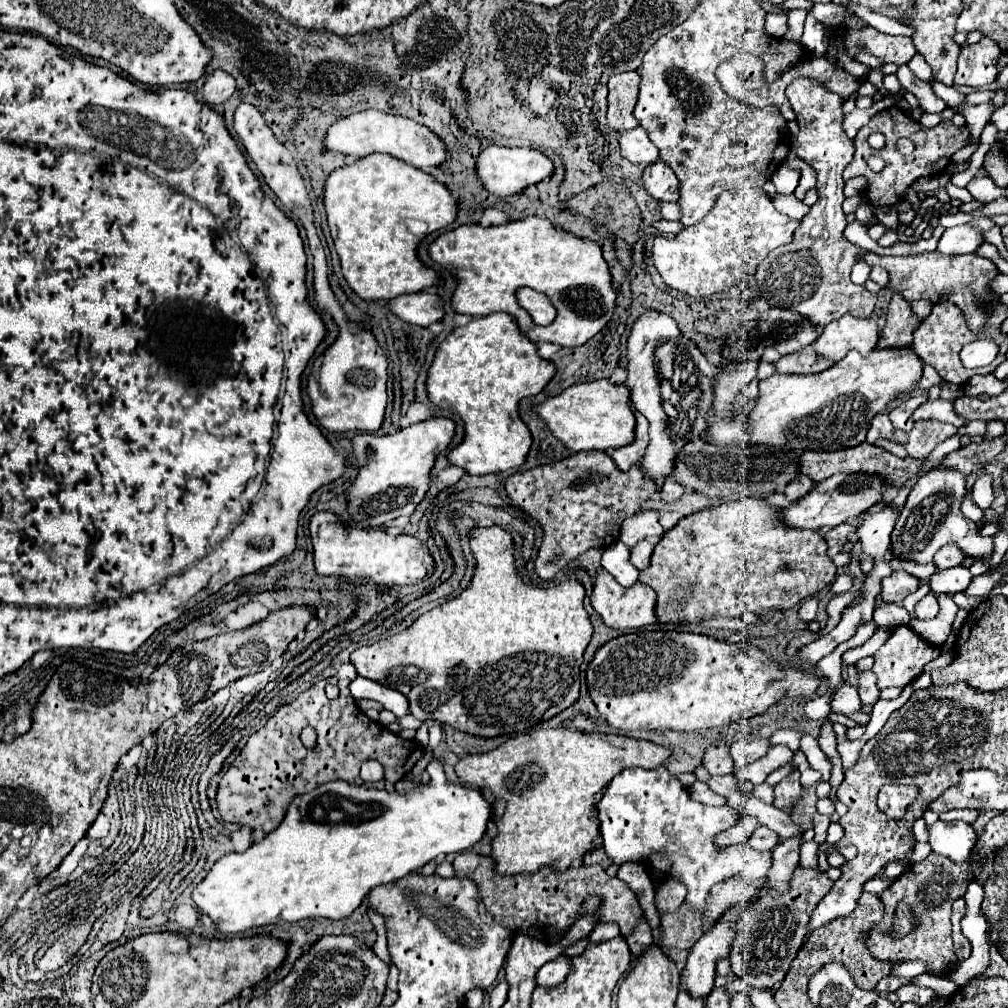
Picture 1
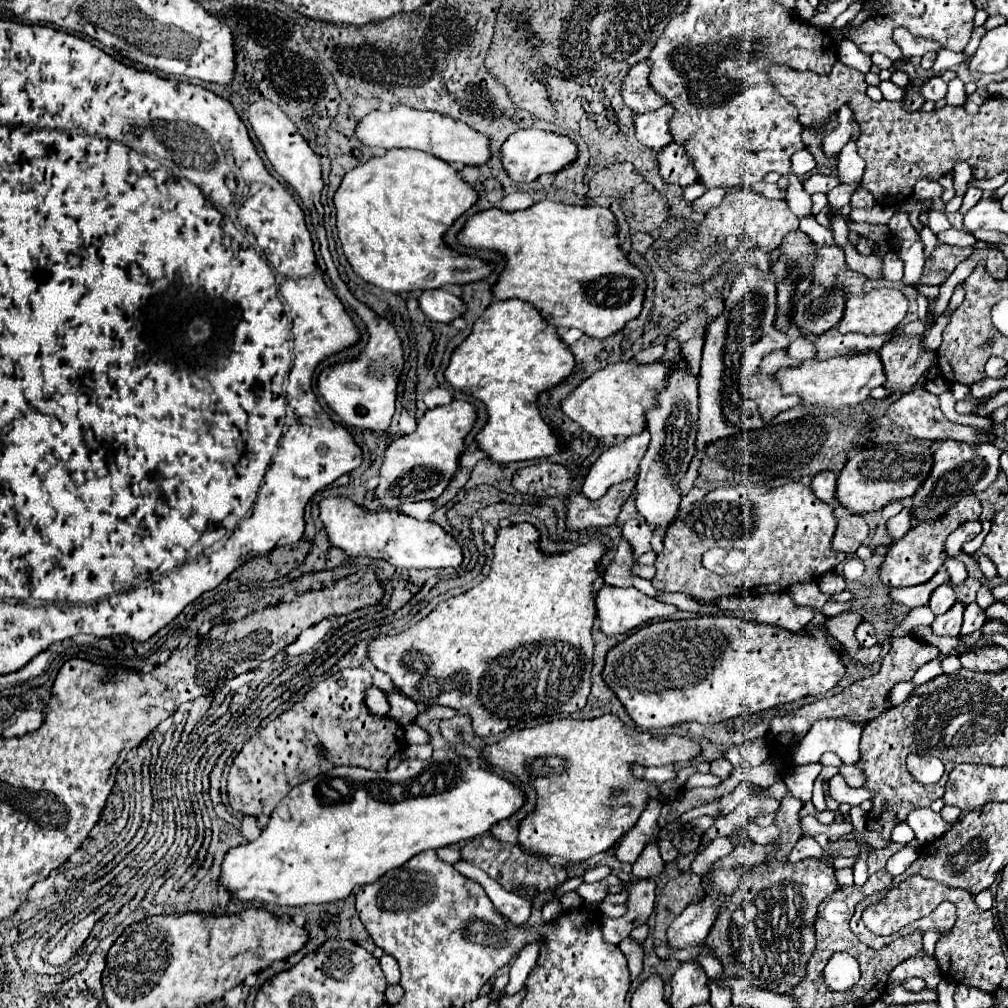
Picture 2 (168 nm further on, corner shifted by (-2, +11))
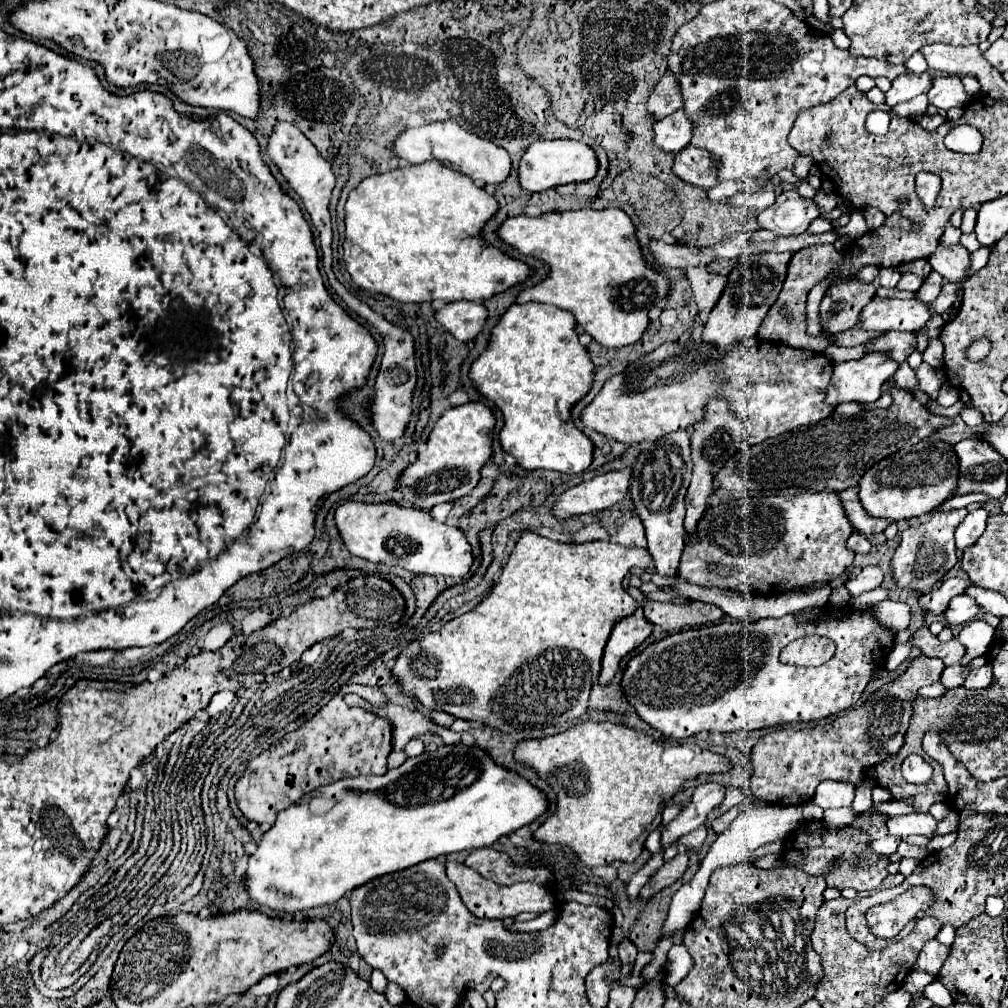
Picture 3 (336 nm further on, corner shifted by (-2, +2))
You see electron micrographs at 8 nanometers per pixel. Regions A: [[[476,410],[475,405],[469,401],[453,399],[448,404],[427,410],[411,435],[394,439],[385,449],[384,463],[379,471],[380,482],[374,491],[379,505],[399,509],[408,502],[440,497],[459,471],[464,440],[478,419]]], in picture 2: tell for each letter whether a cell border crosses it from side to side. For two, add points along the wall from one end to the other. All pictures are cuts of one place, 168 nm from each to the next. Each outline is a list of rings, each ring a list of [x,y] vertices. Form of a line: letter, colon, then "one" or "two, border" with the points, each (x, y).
A: one

